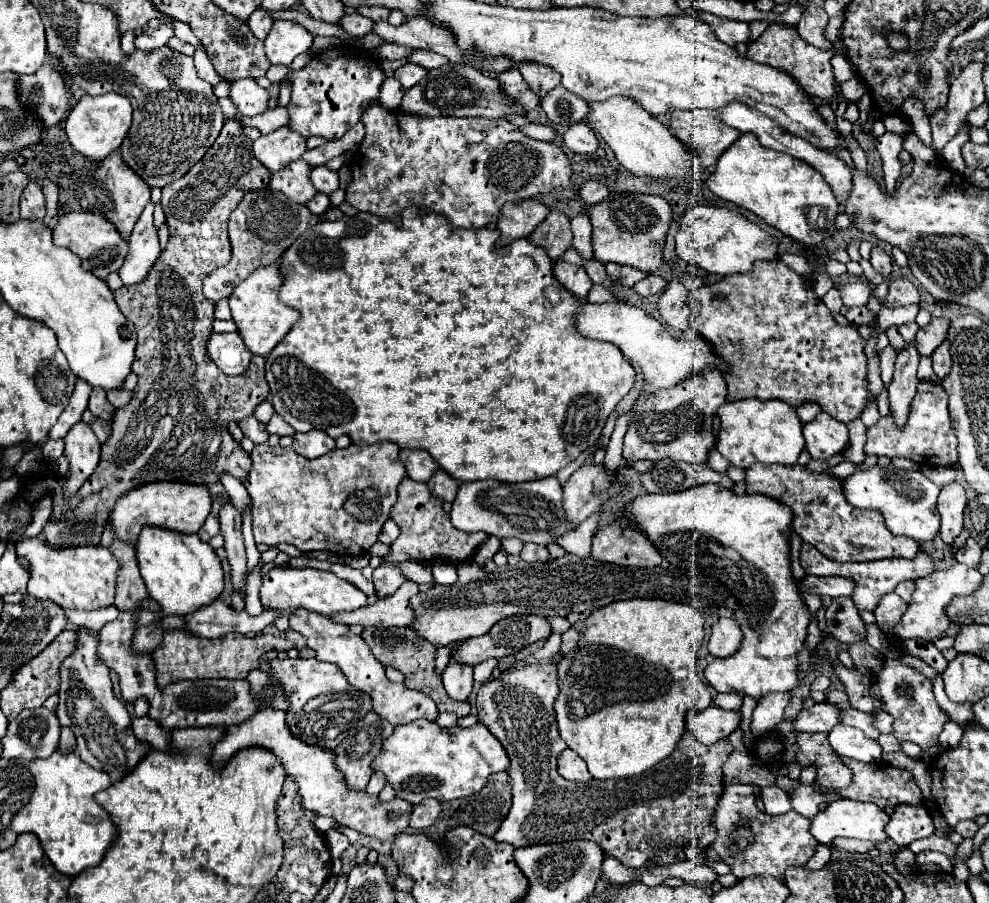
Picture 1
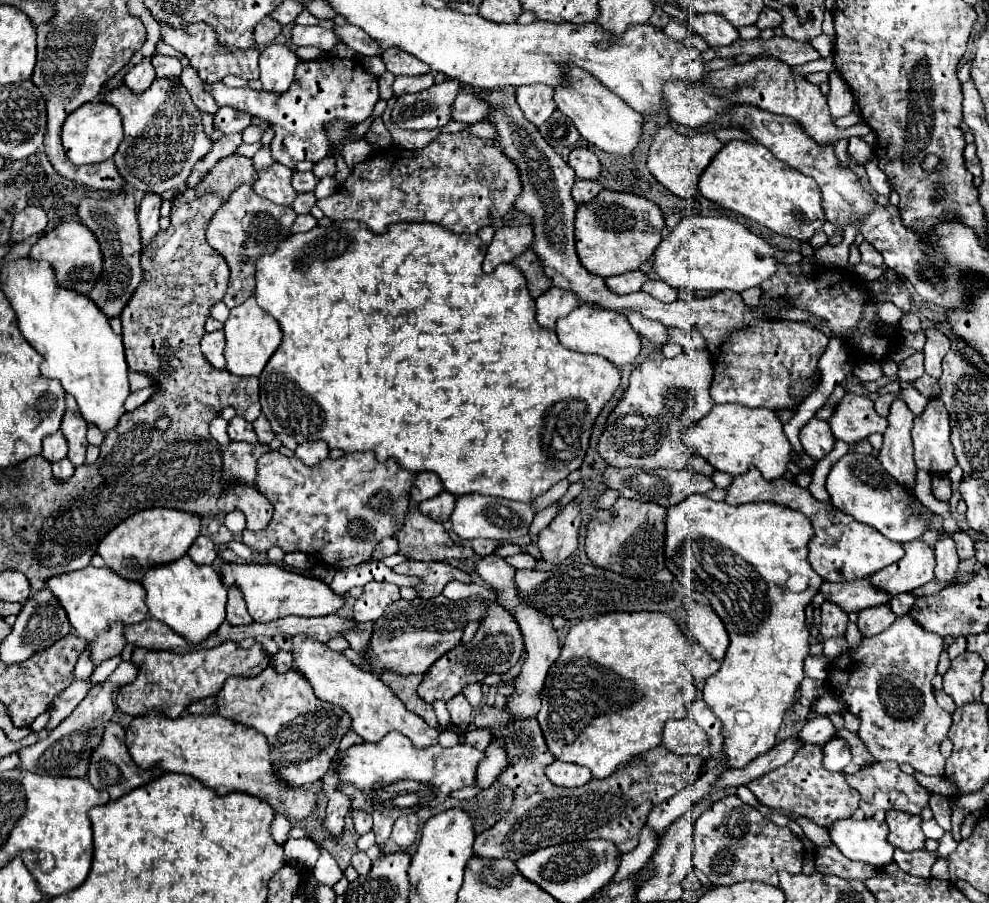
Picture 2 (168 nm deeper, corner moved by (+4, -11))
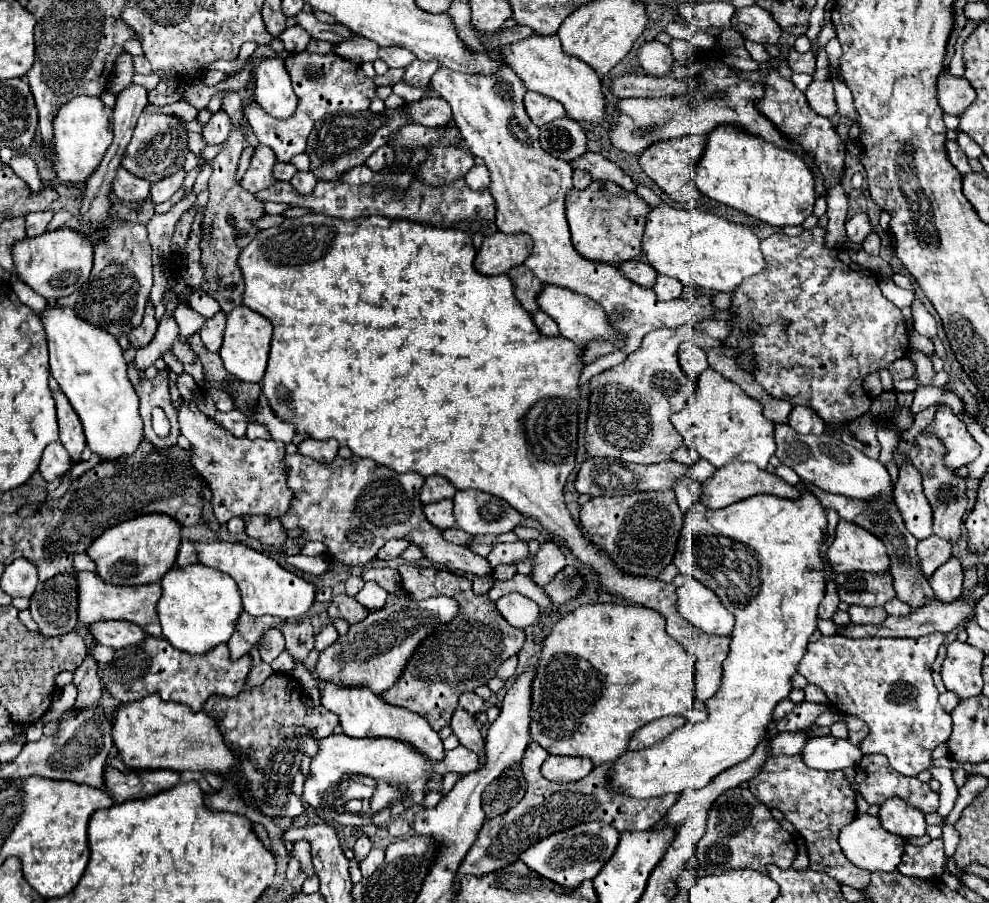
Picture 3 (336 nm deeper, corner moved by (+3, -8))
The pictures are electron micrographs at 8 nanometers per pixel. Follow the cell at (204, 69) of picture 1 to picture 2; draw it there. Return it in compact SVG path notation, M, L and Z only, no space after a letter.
M339 57L301 61L295 69L295 79L285 95L269 95L269 91L253 91L249 87L233 89L221 81L211 83L209 93L219 107L231 105L271 123L275 129L275 137L271 141L273 159L291 169L295 169L295 165L303 159L317 163L331 153L325 127L333 123L333 119L341 119L347 125L363 123L379 101L377 77L369 75L369 71L361 67L359 59Z

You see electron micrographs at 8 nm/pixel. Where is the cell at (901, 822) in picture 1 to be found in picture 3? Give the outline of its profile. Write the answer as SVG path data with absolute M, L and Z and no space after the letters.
M890 798L880 806L878 812L880 824L884 830L898 834L902 838L906 836L924 836L926 834L926 820L924 812L918 808L906 804L902 798Z

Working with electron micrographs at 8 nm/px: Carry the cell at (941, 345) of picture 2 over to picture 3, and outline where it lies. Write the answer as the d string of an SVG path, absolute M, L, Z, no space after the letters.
M916 298L912 302L912 320L914 320L914 330L930 340L936 340L936 320L928 314L928 310L924 308L924 304Z

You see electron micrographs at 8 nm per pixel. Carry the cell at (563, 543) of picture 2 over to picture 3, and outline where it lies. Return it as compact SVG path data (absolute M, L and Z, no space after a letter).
M546 540L538 554L532 558L532 580L538 588L544 588L546 584L550 584L550 580L566 566L566 558L562 548L556 542Z

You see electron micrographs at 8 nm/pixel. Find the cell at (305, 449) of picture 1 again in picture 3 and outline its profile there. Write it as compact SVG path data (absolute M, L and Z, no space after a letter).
M306 438L298 448L300 448L300 454L302 456L310 456L316 462L330 464L336 458L336 454L338 454L340 444L336 440L314 440L314 438Z

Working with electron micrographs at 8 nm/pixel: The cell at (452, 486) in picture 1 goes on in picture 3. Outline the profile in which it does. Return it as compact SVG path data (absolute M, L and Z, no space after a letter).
M442 500L434 504L424 506L426 518L440 530L448 530L454 526L454 514L452 514L452 500Z

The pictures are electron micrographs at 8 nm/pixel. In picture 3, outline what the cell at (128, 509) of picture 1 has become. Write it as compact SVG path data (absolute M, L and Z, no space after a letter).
M138 516L134 520L126 520L110 530L106 530L86 554L96 564L96 574L114 586L134 586L134 584L152 584L160 582L162 576L174 566L180 546L182 526L170 516Z

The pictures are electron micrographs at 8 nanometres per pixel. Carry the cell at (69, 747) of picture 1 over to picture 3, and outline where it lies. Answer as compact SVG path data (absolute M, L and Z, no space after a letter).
M98 706L86 708L82 712L66 712L60 718L60 732L52 738L42 738L38 742L24 744L22 752L16 756L10 766L4 766L6 778L28 778L28 776L44 776L52 780L70 780L78 784L88 784L94 788L106 788L104 786L104 766L106 758L112 750L112 722L110 714Z

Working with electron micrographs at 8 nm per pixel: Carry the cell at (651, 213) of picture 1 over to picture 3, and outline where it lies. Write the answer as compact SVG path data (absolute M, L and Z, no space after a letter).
M592 182L584 190L572 188L566 194L566 218L574 248L594 262L622 264L638 258L642 252L642 234L646 224L648 204L634 192L628 192L614 182Z

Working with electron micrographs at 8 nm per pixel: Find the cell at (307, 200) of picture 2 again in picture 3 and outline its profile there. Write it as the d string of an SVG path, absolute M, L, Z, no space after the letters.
M296 172L296 176L290 180L290 184L296 188L298 194L310 194L316 186L316 180L310 172Z

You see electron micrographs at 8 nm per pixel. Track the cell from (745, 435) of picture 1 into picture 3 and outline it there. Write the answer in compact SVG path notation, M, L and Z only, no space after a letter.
M712 368L702 372L696 394L686 402L684 410L672 414L670 420L684 438L684 444L700 458L712 462L716 468L722 468L732 460L754 462L758 468L766 468L768 460L776 452L774 422L764 418L760 402L746 396L738 384L714 372Z

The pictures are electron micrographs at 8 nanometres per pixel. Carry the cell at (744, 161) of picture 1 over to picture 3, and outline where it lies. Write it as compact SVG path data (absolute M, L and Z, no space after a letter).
M722 124L708 134L702 158L694 166L694 182L702 194L754 216L770 226L800 226L814 208L814 176L804 160L790 150L748 134L738 124Z

